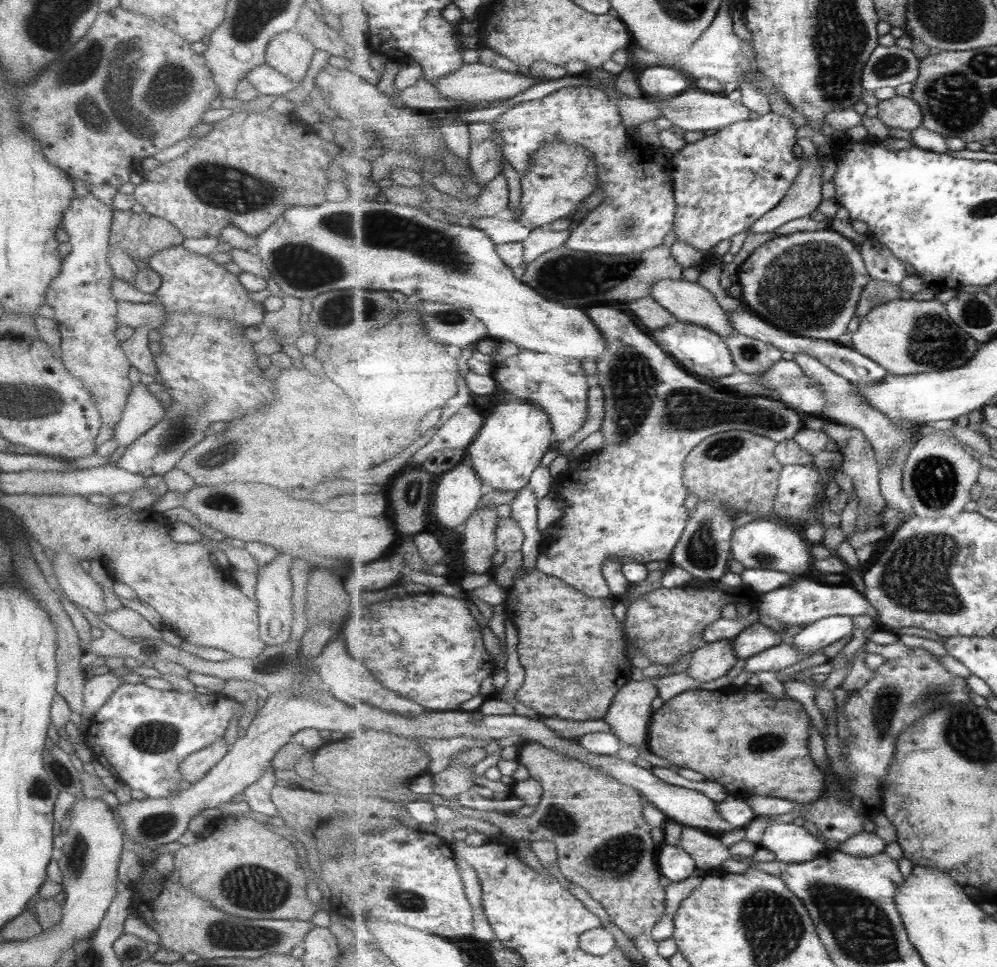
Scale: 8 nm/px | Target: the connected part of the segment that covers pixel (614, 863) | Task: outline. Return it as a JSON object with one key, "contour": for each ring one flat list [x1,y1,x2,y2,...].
{"contour":[[529,742,523,743,519,754,517,755,517,762,519,764,524,764,530,770,530,776,535,780,541,782,544,786,544,793,542,794,542,799,538,804,538,809,528,817,518,817,515,814,501,812,501,811,480,811,471,810,470,808,460,807,459,812,463,813,464,816,469,816,469,818,478,818,489,822,490,824,500,828,503,838,511,840,513,842,521,841,535,841,535,840,549,840,555,842,558,848,558,864,559,868,567,878,567,880,581,886,591,898,597,900,605,908,606,912,609,914,611,922,615,923,616,926,621,929,626,934,627,948,635,947,634,940,632,938,637,938,641,934,652,934,652,930,657,926,657,923,661,923,666,915,668,906,666,905,666,888,663,888,661,884,661,874,660,866,658,863,658,851,659,846,655,845,653,842,653,836,651,836,652,826,648,823,648,819,644,815,644,799,642,794,636,788,632,786,627,786,623,782,619,782,616,778,613,778,611,774,607,774,604,770,600,768,595,768,586,762,581,762,573,757,565,756,558,751,553,751,547,748,545,745,541,745,539,742,530,744]]}

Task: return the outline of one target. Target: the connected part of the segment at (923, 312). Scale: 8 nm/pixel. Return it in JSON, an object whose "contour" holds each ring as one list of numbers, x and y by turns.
{"contour":[[897,299,875,307,860,321,851,346,896,375,943,372,965,366,979,353,980,343,963,330,939,299]]}

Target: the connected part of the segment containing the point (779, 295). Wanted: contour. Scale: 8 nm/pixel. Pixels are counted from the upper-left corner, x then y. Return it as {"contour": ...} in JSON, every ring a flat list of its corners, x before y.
{"contour":[[831,227,781,235,759,245,737,268,737,277,743,287,744,304,769,324,795,336,835,341,847,334,861,295,872,279,859,245]]}

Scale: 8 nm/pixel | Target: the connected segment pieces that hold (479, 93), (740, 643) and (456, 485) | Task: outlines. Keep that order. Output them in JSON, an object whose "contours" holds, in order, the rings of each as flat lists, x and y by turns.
{"contours":[[[480,62,467,63,461,67,461,70,453,71,451,75,445,75,441,81,435,85,445,98,455,100,459,104,487,104,491,102,502,102,507,99,512,99,517,94,529,90,531,86,535,86,539,82,537,78,533,78,530,74,513,74,513,72,505,72,493,66,486,66]],[[757,622,755,625,748,627,741,635,737,636,733,642,739,658,748,659,760,652,769,650,779,644,791,641,794,634,801,632,808,625,786,628,779,634,771,628,767,628,765,624]],[[457,464,440,478,433,493,431,512,446,530,462,529,491,489,472,465]]]}

